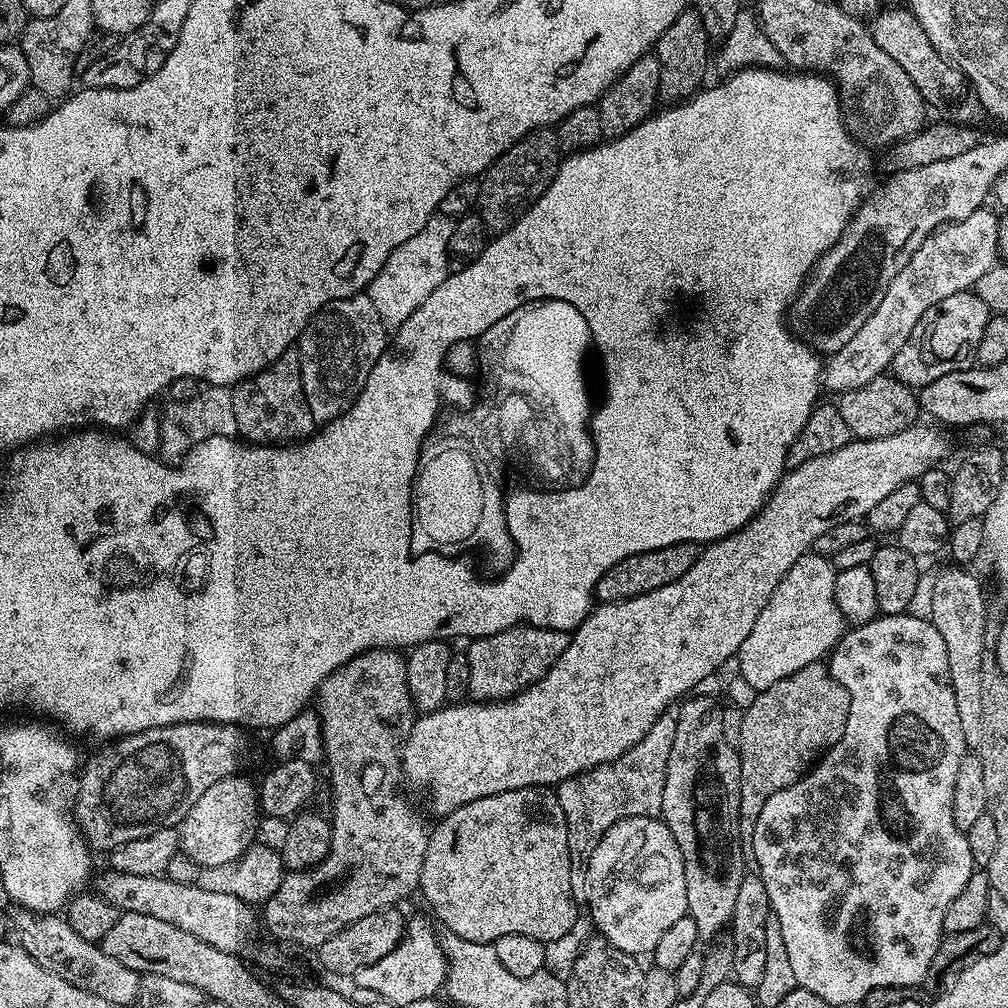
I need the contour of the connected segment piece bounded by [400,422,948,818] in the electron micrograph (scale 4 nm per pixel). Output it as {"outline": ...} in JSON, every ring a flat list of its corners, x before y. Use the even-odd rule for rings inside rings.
{"outline":[[917,422,911,424,906,430,902,430,898,434,890,434,886,438,874,438,873,440,853,438,846,446,842,446,842,450,833,450,830,454,822,454,822,458,810,458,810,462,802,462,802,466,788,468,780,477,780,481,777,482,768,501,764,503,764,507,760,509,760,513,746,527,738,529,732,536,727,536,724,540,714,540,707,545,694,562,694,566,690,566,690,570,686,574,682,574,682,578,678,578,678,582,674,582,670,586,658,586,658,590,650,590,646,594,635,596,629,600,597,603,587,618,569,635,566,650,562,650,558,662,554,662,554,666,548,668,548,673,541,680,534,682,512,699,491,702,452,702,439,708,437,712,417,715,400,750,403,779,407,782,409,780,414,787,428,792,429,798,432,799,432,808,438,814,437,817,443,818,470,802,478,802,478,798,490,798,494,794,502,794,519,788,559,786,562,781,569,780,571,776,576,776,579,772,588,772,592,768,622,758,622,754,626,754,626,750,638,746,638,742,642,742,642,738,646,738,646,730,650,730,650,726,654,726,654,722,671,709,668,707,672,703,675,705,681,698,687,697,691,693,688,692,691,688,698,687,711,672,718,671,731,656,733,659,739,653,742,642,746,642,746,634,750,634,750,630,754,630,754,622,758,622,758,614,762,610,762,606,766,606,766,602,770,602,770,594,774,594,778,582,782,582,782,578,790,570,790,566,794,566,794,562,798,562,798,558,802,558,810,551,816,539,822,537,834,526,838,526,839,523,851,520,863,521,870,514,870,510,874,510,874,506,878,506,878,502,882,502,882,498,887,498,891,492,898,490,898,486,919,481,923,472,945,463,943,460,948,456,948,436,944,432,947,431,941,430,931,423,928,424]]}

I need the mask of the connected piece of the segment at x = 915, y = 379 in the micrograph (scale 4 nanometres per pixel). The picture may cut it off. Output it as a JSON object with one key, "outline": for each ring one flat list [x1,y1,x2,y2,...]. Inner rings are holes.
{"outline":[[972,290,950,294,950,298,934,302,934,306,918,318,918,326,914,326,910,338,906,338,902,350,898,350,892,360,891,375,909,388,919,390,930,382,943,380,946,374,973,367,989,319,986,302,982,302,982,298,978,298]]}

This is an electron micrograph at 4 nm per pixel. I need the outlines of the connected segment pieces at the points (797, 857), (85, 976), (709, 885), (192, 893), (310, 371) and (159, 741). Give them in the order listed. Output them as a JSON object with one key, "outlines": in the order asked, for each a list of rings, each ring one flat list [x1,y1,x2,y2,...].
{"outlines":[[[880,614,877,615,875,620,849,627,845,631,843,638,836,643,835,648,832,649,827,657,826,667,829,674,844,687,846,694,850,694,850,718,846,722,846,730,842,734,840,741,819,757,818,763,811,771,805,774,798,782,794,782,794,786,786,786,786,790,778,790,778,794,774,794,770,798,770,802,766,802,766,806,762,806,762,814,758,814,758,822,754,826,754,858,758,858,758,866,760,867,758,875,762,878,762,882,766,886,766,894,772,903,772,915,778,918,778,922,782,926,782,942,786,942,786,955,790,957,797,985,810,990,810,994,818,994,818,998,822,998,830,1006,836,1006,836,1004,859,1005,866,998,866,994,870,994,870,990,875,988,881,988,882,986,914,988,923,985,930,962,938,950,942,937,945,935,946,906,950,906,950,902,954,902,954,898,958,898,958,894,962,894,962,886,966,886,966,882,970,882,974,871,972,855,970,854,970,842,967,835,961,832,954,822,954,781,956,775,958,775,958,762,962,762,962,758,966,754,966,745,962,734,962,722,958,718,958,705,954,702,954,686,950,678,950,662,946,662,946,642,942,642,942,634,938,634,938,630,932,625,931,619,923,620,907,614,902,616]],[[16,910,16,913,11,913,10,920,15,927,17,924,24,931,22,947,28,951,34,962,38,962,38,966,58,974,58,978,66,978,66,982,90,994,98,994,98,998,106,998,106,1002,113,1006,135,1005,142,979,141,973,130,970,122,966,122,962,110,958,110,954,106,954,99,943,86,942,86,938,81,938,63,915]],[[708,696,692,699,685,699,679,705,680,712,675,713,674,746,670,749,670,762,666,766,666,786,662,786,660,816,670,834,674,834,678,850,682,850,688,915,694,918,701,941,709,942,731,925,738,886,742,886,746,875,740,845,740,754,724,737,721,705,716,705]],[[105,870,96,880,94,891,97,896,106,898,117,913,133,912,134,914,150,914,150,918,158,918,161,922,170,922,178,926,178,930,186,930,186,934,194,934,202,938,202,942,210,942,210,946,223,952,243,953,243,948,252,944,258,928,258,912,249,901,230,894,227,890,215,892,212,888,199,888,196,884,179,884,176,880,168,880,167,875,139,876,138,874,122,874]],[[368,295,351,296,330,302,319,312,315,312,308,325,302,330,298,347,302,366,302,386,308,409,317,422,327,422,350,410,362,386,366,386,366,378,370,378,370,370,374,370,378,358,384,353,386,329,382,318,378,318,378,310,374,310,374,302,370,302]],[[207,722,198,724,171,724,161,728,142,730,129,736,121,736,100,746,100,749,89,760,87,757,83,761,82,771,79,773,76,786,76,799,71,811,76,822,76,827,80,829,80,835,88,841,89,849,96,851,97,848,98,851,108,854,111,853,112,849,122,846,126,842,134,842,134,838,146,838,150,834,154,834,159,828,176,828,184,821,186,814,190,814,190,806,194,806,194,802,198,802,198,798,202,798,202,794,206,794,206,790,210,790,210,786,214,786,214,782,233,775,239,769,236,767,239,766,240,759,243,758,244,751,248,748,248,740,244,736,247,736,245,729,234,724,210,724]]]}

